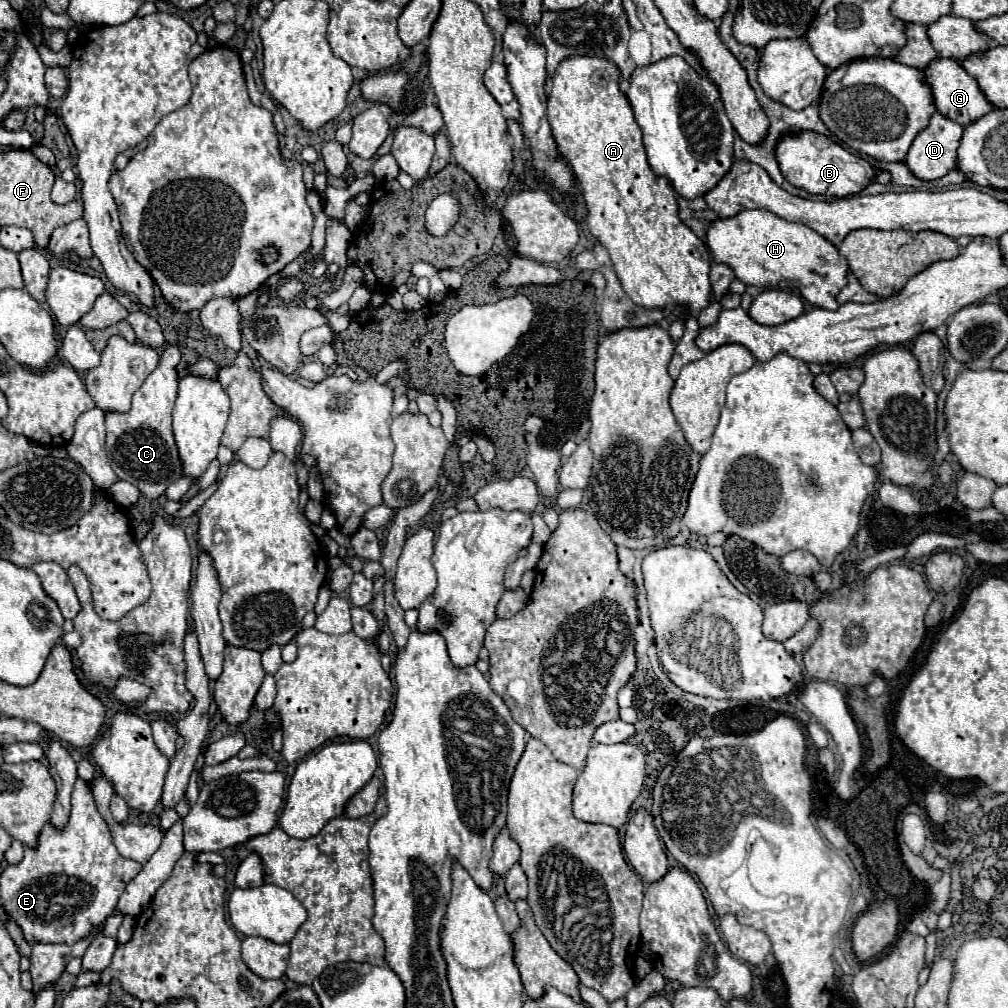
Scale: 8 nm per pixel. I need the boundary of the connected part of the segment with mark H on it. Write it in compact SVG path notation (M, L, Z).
M748 209L730 219L718 219L706 233L706 243L716 263L726 263L746 285L768 289L794 289L808 303L836 311L836 295L848 285L848 261L820 233L776 217L770 211Z

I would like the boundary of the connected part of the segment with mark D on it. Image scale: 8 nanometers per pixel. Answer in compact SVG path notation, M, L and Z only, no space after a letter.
M934 113L930 125L918 133L908 155L908 169L922 181L934 181L956 167L956 151L962 137L962 125Z

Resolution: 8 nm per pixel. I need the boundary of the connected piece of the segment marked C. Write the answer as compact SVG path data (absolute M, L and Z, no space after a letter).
M168 345L162 353L160 365L148 375L142 387L132 397L132 409L128 413L106 415L106 451L110 465L118 479L136 485L142 495L156 499L164 495L166 487L182 477L178 449L172 435L172 407L178 395L176 365L180 363L180 351Z

